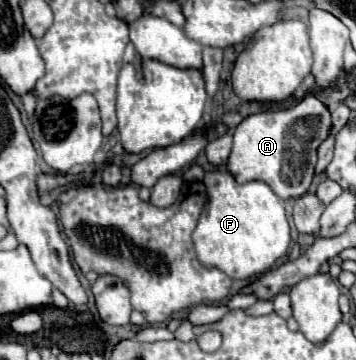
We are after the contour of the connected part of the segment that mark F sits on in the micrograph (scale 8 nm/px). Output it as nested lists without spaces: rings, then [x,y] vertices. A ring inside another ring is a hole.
[[[219,168],[219,170],[207,172],[203,178],[203,184],[207,190],[207,206],[205,206],[205,212],[201,212],[201,218],[193,232],[193,242],[195,242],[197,258],[205,268],[217,268],[227,276],[231,276],[233,280],[249,280],[269,272],[275,266],[275,262],[287,256],[289,242],[291,242],[289,220],[285,216],[283,200],[277,198],[265,182],[237,184],[225,168]]]

